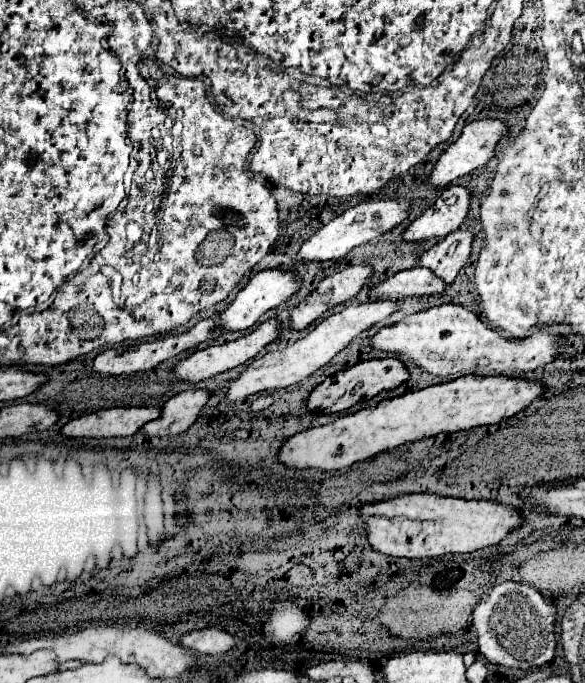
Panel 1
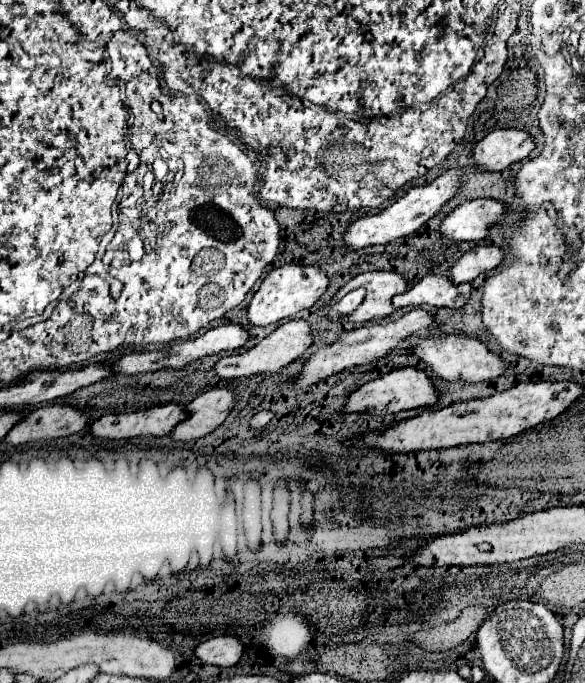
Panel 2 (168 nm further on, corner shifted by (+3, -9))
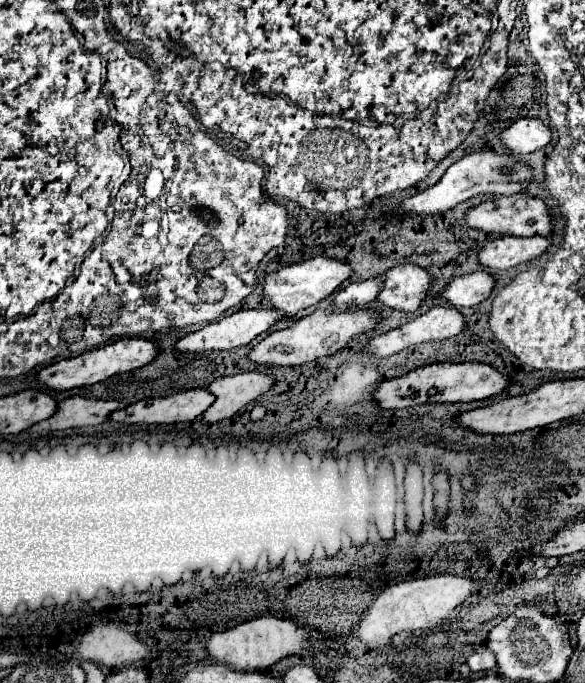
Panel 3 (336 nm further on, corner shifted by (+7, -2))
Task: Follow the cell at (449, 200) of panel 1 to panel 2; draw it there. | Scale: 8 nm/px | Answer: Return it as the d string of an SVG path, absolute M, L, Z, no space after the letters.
M494 199L464 201L448 213L440 225L440 237L452 241L480 241L488 229L500 221L504 205Z

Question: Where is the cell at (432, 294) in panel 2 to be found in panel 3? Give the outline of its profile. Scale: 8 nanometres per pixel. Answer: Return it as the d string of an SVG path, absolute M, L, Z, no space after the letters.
M472 272L472 274L466 274L466 276L454 278L440 296L456 308L476 306L490 296L490 292L494 290L494 284L496 284L496 280L494 280L492 274Z

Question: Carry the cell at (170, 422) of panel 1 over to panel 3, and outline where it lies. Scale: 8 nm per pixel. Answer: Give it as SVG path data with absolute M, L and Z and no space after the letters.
M258 370L218 378L208 388L216 396L216 402L202 414L202 418L206 422L218 422L230 418L238 410L242 410L242 406L266 394L274 384L276 378L272 374L264 374Z

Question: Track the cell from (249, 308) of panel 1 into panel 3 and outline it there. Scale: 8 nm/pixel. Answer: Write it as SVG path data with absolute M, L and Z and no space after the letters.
M318 256L318 258L310 258L306 262L300 262L300 264L284 266L276 274L266 276L264 294L266 294L266 298L272 302L272 306L276 310L282 310L288 316L294 316L298 310L304 310L308 306L314 306L320 300L324 300L330 294L334 294L340 288L340 284L346 282L352 274L354 272L352 272L352 268L346 262Z

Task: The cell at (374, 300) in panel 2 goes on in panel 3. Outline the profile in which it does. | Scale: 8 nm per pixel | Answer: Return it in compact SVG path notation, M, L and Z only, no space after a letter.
M418 264L394 266L386 274L386 286L380 292L378 302L394 310L414 312L428 296L432 280L432 274Z

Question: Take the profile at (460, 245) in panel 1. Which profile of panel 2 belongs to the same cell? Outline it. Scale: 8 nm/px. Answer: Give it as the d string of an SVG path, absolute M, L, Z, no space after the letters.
M478 245L466 251L460 259L456 259L450 267L448 279L452 283L470 283L484 271L494 269L502 261L502 251L494 245Z

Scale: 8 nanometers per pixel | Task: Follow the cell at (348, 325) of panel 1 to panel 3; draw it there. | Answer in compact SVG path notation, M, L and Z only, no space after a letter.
M436 306L430 308L426 314L422 314L420 318L408 322L406 326L380 334L372 342L368 342L366 352L376 356L390 356L422 342L440 342L452 338L464 330L466 318L456 308Z

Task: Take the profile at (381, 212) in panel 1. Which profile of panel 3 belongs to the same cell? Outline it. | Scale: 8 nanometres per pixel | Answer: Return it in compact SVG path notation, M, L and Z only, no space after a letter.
M472 152L466 154L462 160L452 164L442 180L434 184L432 188L408 198L404 204L396 208L396 214L438 214L454 208L460 202L466 202L478 194L492 194L492 196L512 196L516 192L522 192L526 184L532 182L532 168L528 162L520 162L512 154L498 154L498 152Z

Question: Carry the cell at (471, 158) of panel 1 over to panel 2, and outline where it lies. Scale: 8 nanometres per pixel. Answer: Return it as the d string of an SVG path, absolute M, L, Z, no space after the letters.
M496 129L474 143L470 157L476 171L504 171L512 163L528 159L532 149L534 141L526 131Z

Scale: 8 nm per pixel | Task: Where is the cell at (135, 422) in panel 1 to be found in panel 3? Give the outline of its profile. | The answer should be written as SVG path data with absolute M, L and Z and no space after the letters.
M182 390L164 398L146 398L118 410L110 416L114 422L126 424L176 424L188 422L204 414L214 404L214 394L208 390Z

